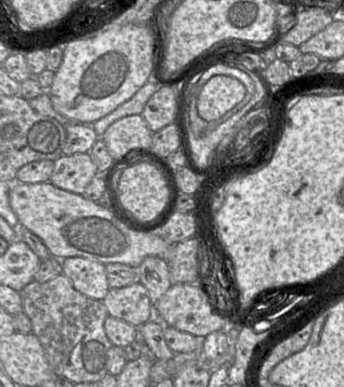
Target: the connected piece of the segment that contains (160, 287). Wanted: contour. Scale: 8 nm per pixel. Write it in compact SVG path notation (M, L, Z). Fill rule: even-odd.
M146 257L138 267L138 282L148 291L153 305L172 286L167 261L159 257Z

